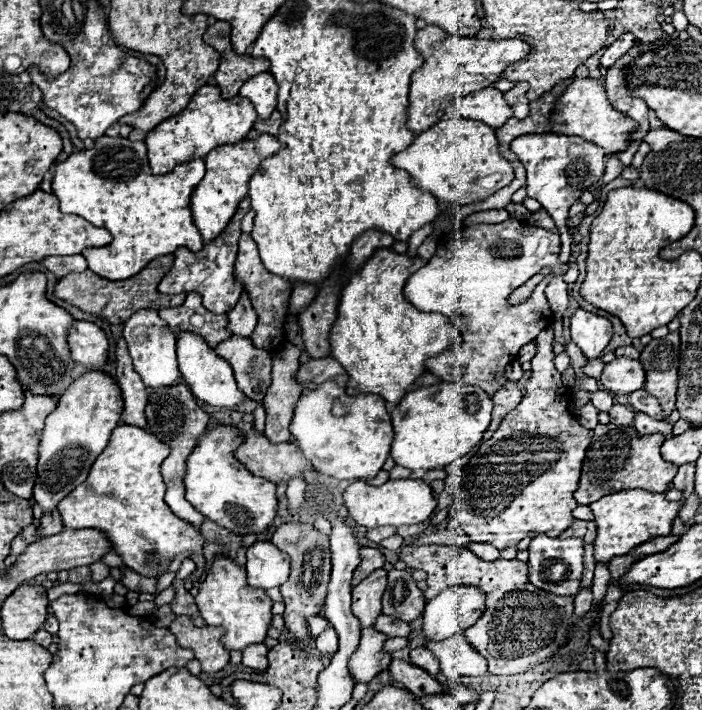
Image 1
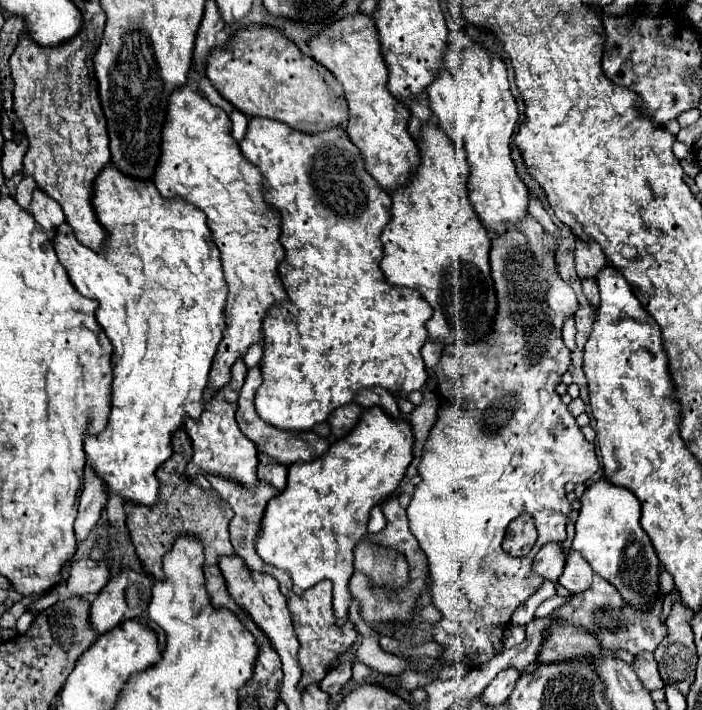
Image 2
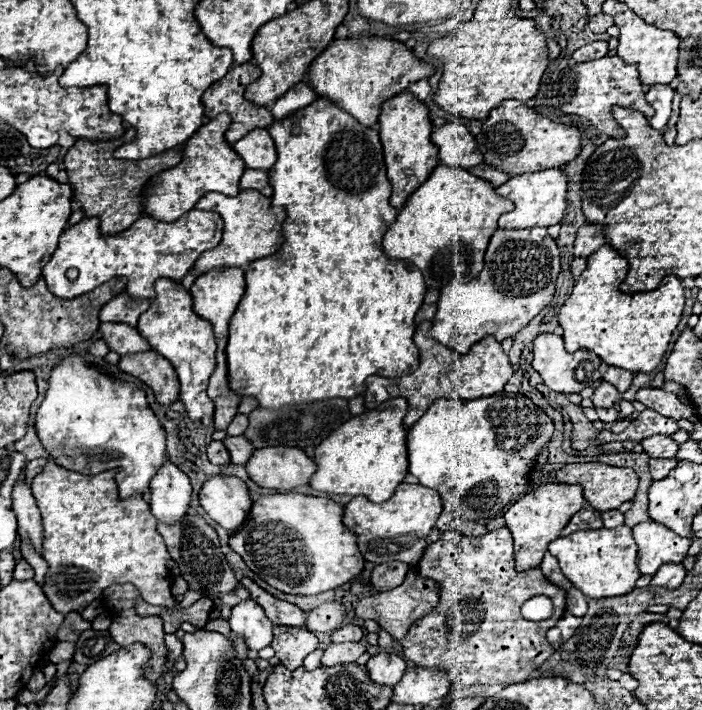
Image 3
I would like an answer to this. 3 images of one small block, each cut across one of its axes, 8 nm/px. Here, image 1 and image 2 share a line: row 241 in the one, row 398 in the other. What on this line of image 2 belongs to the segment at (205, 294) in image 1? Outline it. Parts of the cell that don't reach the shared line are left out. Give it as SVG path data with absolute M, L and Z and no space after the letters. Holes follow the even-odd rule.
M236 360L236 364L232 366L232 380L220 388L204 406L204 412L200 416L200 420L186 420L184 430L188 432L188 436L192 438L192 448L194 448L194 456L188 464L188 476L192 478L192 474L214 474L214 476L222 476L228 478L244 488L248 488L250 492L256 492L258 488L258 478L256 478L256 466L258 466L258 450L256 446L240 432L234 414L236 414L236 400L240 394L240 388L244 384L246 378L246 364L244 360Z

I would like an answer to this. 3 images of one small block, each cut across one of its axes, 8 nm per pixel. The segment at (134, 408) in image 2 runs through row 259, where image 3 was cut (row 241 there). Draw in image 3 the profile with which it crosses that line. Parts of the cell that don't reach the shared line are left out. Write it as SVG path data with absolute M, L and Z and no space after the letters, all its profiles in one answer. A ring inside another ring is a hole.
M188 210L176 222L158 222L150 216L142 216L128 230L114 236L100 236L98 220L88 218L62 232L58 248L52 254L50 262L44 266L42 274L46 278L48 290L58 298L70 300L94 290L110 278L126 276L126 294L134 300L146 300L154 298L154 282L158 278L170 278L174 282L180 282L194 266L196 258L202 252L216 248L220 240L222 218L216 212L206 210ZM70 268L78 270L78 278L66 278L66 272Z

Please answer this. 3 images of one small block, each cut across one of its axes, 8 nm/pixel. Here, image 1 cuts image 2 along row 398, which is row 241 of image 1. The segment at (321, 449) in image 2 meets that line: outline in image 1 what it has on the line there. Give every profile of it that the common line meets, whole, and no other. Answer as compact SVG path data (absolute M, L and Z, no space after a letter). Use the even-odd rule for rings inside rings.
M242 234L238 240L238 246L240 246L240 250L238 250L234 274L244 284L246 292L252 294L252 306L258 314L258 326L250 338L252 338L254 346L258 346L258 348L276 350L284 338L284 320L288 314L288 300L290 300L290 292L292 292L292 282L286 282L286 278L278 278L278 276L264 270L258 248L256 248L254 240L250 238L250 234Z

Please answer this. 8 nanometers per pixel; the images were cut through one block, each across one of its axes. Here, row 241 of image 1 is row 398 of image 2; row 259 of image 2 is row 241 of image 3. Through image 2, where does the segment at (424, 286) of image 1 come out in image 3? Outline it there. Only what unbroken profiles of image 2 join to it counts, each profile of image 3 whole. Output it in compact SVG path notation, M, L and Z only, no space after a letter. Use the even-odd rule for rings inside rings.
M532 228L532 230L496 230L490 244L488 252L484 258L484 270L470 282L450 282L438 300L438 312L436 318L432 320L432 328L428 336L436 340L438 344L456 350L458 354L468 354L470 348L486 338L494 336L498 342L518 334L526 324L530 324L542 308L546 308L552 302L554 296L554 284L560 274L560 252L556 242L548 236L546 228Z

